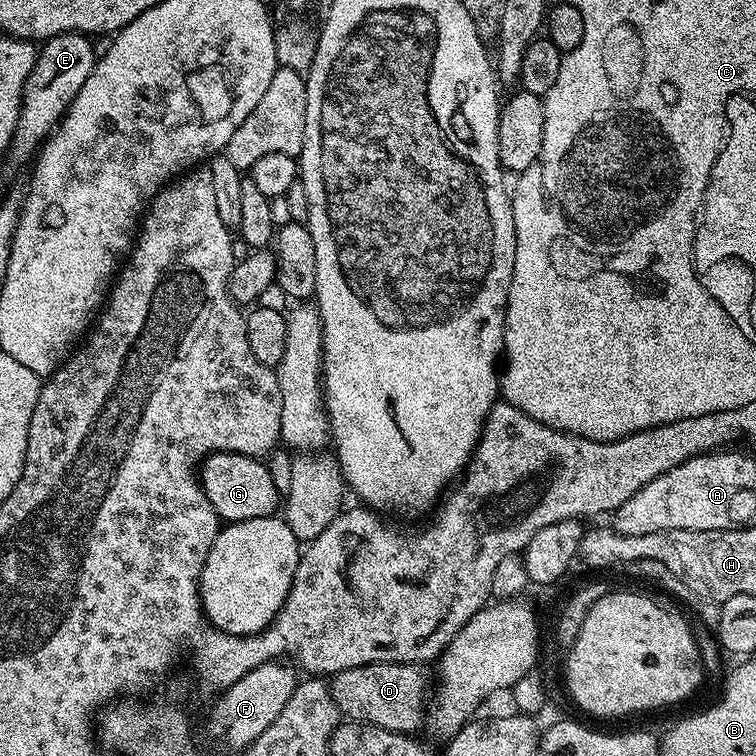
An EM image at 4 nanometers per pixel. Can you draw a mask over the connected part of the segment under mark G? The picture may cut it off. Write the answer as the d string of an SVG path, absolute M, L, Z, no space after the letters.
M213 452L204 457L199 465L198 479L206 498L210 498L210 506L214 506L224 522L275 516L282 504L282 493L270 479L267 463L254 456L243 456L237 452Z

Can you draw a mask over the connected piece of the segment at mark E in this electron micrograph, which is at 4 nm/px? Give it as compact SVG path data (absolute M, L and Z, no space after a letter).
M67 32L66 34L51 36L49 40L45 40L39 45L34 70L30 70L30 74L26 78L24 97L20 103L18 126L14 130L12 144L8 148L7 163L24 164L28 159L31 161L37 155L41 145L48 140L60 121L64 119L69 105L72 104L78 94L78 90L82 90L82 82L86 82L86 78L90 78L92 68L98 59L97 49L92 49L92 44L88 40L91 39L83 32Z

